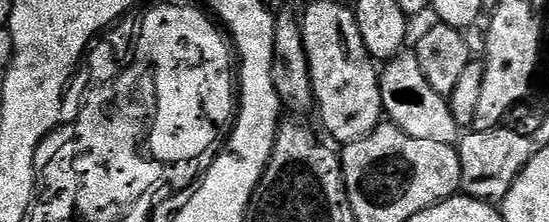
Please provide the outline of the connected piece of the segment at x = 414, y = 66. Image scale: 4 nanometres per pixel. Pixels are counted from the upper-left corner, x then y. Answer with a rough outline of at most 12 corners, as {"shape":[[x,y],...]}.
{"shape":[[416,51],[380,69],[384,115],[407,135],[458,143]]}

